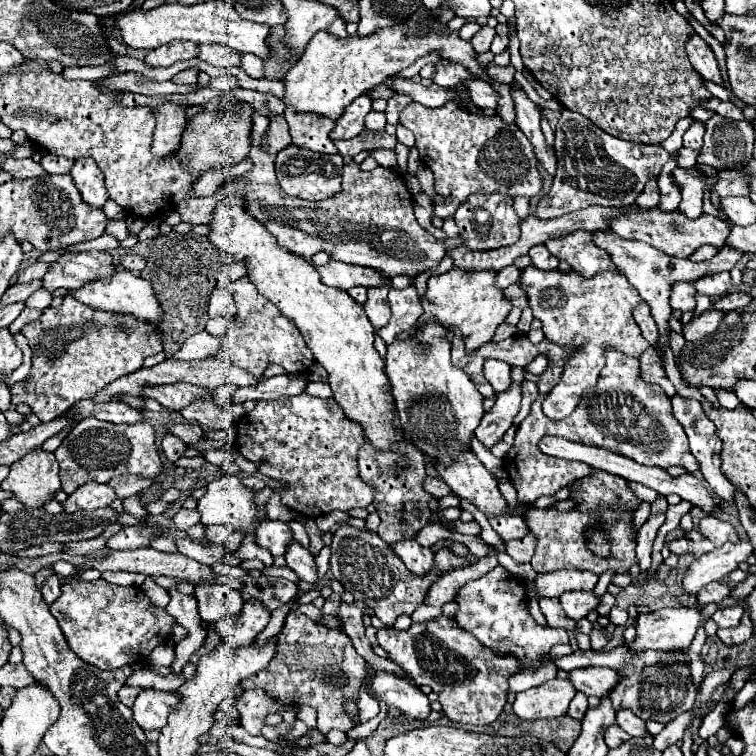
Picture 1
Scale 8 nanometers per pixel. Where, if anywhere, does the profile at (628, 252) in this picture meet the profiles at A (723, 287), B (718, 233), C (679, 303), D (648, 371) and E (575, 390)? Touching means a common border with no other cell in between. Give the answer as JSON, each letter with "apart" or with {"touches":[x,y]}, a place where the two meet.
{"A":{"touches":[711,274]},"B":{"touches":[649,245]},"C":{"touches":[672,287]},"D":{"touches":[657,354]},"E":{"touches":[632,286]}}

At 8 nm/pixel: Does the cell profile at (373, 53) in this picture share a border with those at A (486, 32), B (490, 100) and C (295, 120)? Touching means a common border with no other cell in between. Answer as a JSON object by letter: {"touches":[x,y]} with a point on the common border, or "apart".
{"A":{"touches":[472,47]},"B":{"touches":[493,89]},"C":{"touches":[313,113]}}

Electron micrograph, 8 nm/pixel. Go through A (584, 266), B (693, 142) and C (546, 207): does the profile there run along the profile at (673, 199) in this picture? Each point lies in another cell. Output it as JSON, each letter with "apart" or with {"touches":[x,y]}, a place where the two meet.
{"A":"apart","B":"apart","C":{"touches":[663,167]}}

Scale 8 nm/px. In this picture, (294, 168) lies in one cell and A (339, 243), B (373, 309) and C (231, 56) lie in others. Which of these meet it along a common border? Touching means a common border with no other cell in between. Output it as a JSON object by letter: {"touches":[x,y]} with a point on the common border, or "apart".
{"A":{"touches":[301,198]},"B":"apart","C":"apart"}

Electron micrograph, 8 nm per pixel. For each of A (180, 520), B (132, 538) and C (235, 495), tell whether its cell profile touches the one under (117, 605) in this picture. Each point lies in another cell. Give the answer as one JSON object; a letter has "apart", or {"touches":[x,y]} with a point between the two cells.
{"A":"apart","B":"apart","C":"apart"}

